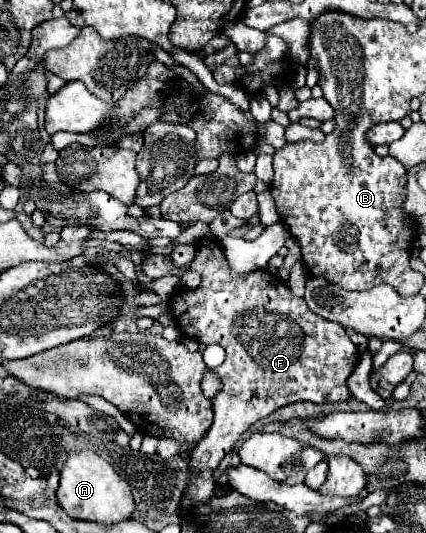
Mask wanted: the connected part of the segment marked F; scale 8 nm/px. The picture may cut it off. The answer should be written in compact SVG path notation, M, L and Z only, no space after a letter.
M201 239L199 245L195 245L195 259L187 267L173 265L171 257L147 257L145 263L141 263L141 271L151 279L167 273L177 277L183 277L187 271L199 273L199 287L177 289L169 299L171 315L187 337L205 345L217 343L227 353L225 361L213 369L221 381L221 391L211 399L215 421L191 451L191 477L181 503L181 511L187 513L195 505L211 499L215 491L213 471L253 423L297 401L347 401L347 377L355 369L359 353L341 325L315 317L305 299L295 297L287 283L267 269L243 275L231 271L215 239Z

